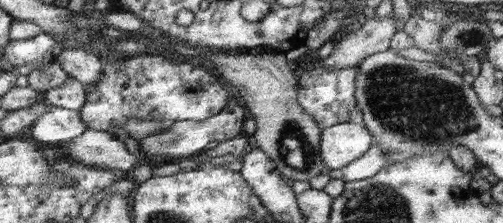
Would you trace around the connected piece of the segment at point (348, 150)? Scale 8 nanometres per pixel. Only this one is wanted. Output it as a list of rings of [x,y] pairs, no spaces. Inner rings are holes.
[[[347,122],[324,129],[320,149],[327,168],[343,170],[363,157],[374,142],[373,134],[363,123]]]

